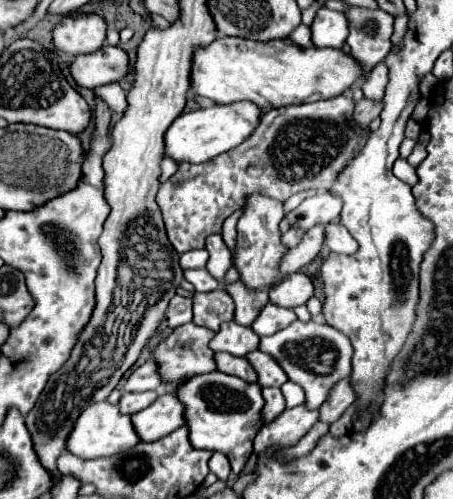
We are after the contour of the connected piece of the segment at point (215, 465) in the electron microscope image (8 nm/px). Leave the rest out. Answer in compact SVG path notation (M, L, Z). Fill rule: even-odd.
M215 451L215 453L211 455L211 459L209 459L209 469L211 469L211 473L215 473L221 481L227 481L229 471L231 471L227 457L225 457L223 453L219 453L219 451Z

